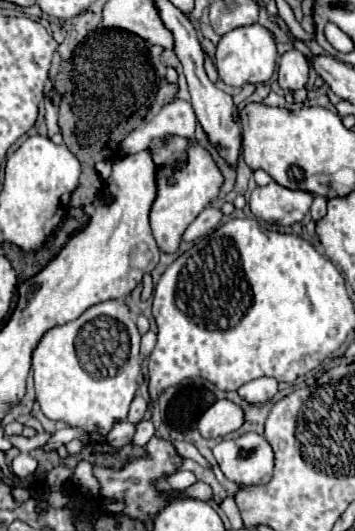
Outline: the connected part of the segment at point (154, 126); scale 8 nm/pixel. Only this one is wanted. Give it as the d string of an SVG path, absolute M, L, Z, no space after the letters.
M176 97L170 103L156 109L156 113L152 113L146 119L144 127L132 131L132 135L128 135L128 139L124 139L124 143L120 145L120 151L122 155L144 151L152 139L168 133L180 137L194 137L194 127L196 127L196 117L192 105Z

